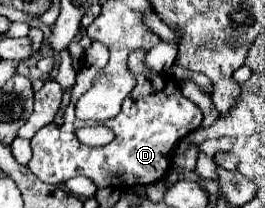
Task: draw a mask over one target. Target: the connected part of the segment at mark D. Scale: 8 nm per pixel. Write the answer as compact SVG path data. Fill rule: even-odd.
M94 41L86 49L86 59L90 61L78 73L70 103L66 105L64 115L62 115L62 125L56 125L52 121L40 127L40 131L32 137L34 157L30 159L28 167L38 179L42 179L44 183L60 185L76 175L84 175L92 179L98 187L132 189L138 185L118 185L118 183L146 183L148 185L148 183L162 179L168 173L170 161L172 161L172 149L176 141L196 131L202 125L202 111L180 93L180 87L176 85L172 75L150 71L142 63L142 57L144 57L144 51L134 51L128 57L128 69L132 69L136 87L124 99L120 113L114 119L104 121L104 125L116 133L116 143L108 143L106 147L92 149L92 147L82 145L76 137L76 129L88 125L88 121L82 121L74 115L74 105L92 87L94 79L98 77L98 71L104 73L108 65L108 47L100 41Z

